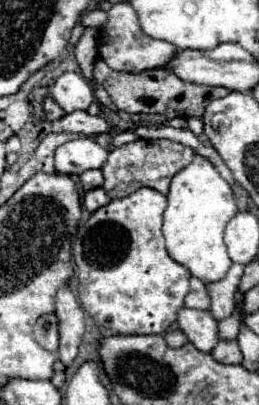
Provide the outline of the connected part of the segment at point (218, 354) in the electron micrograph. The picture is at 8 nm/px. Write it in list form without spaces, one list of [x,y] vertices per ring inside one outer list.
[[[219,341],[213,347],[211,357],[219,363],[225,363],[225,365],[237,365],[237,363],[243,361],[243,355],[241,355],[241,349],[239,349],[237,341]]]

